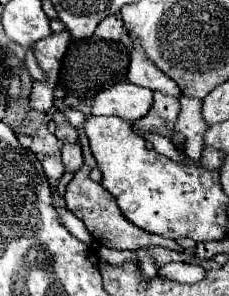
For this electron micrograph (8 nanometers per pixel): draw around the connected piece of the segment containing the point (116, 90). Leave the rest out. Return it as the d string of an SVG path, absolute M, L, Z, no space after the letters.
M129 82L113 84L95 96L93 114L95 116L119 116L127 122L143 118L153 106L153 92Z

